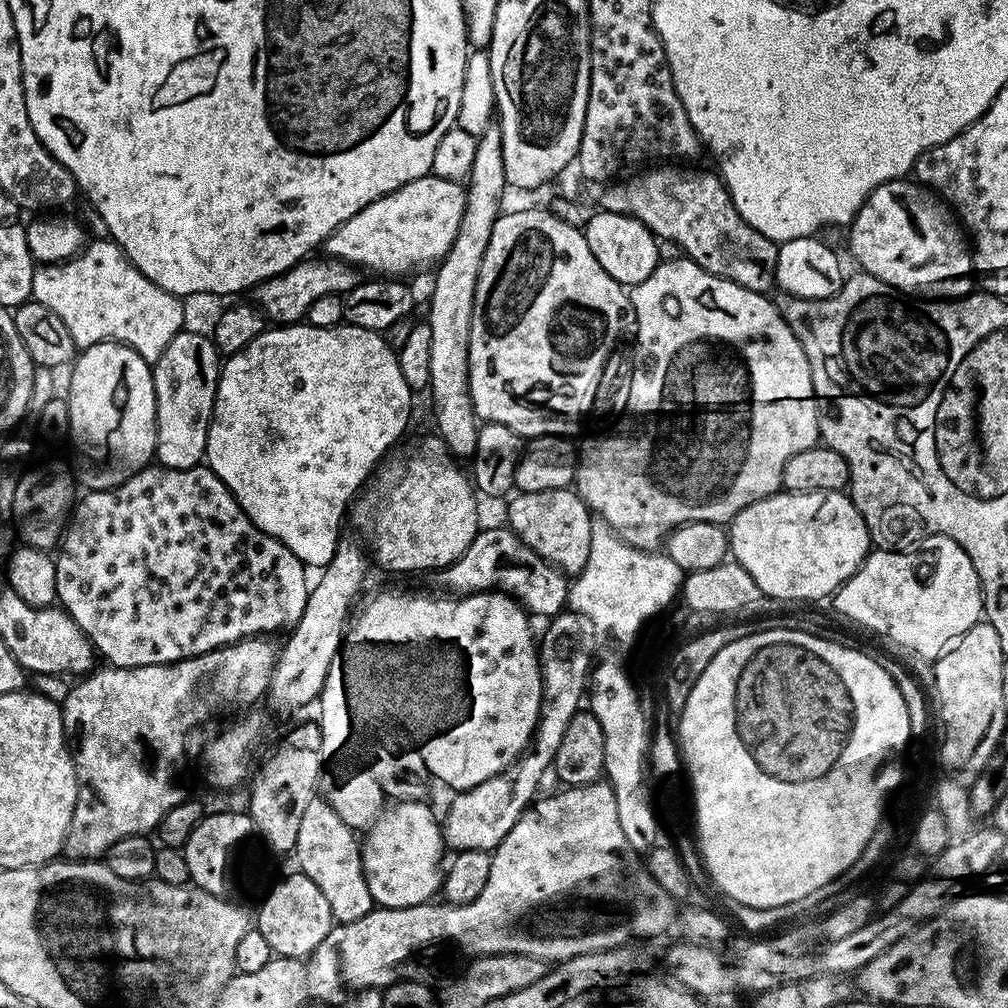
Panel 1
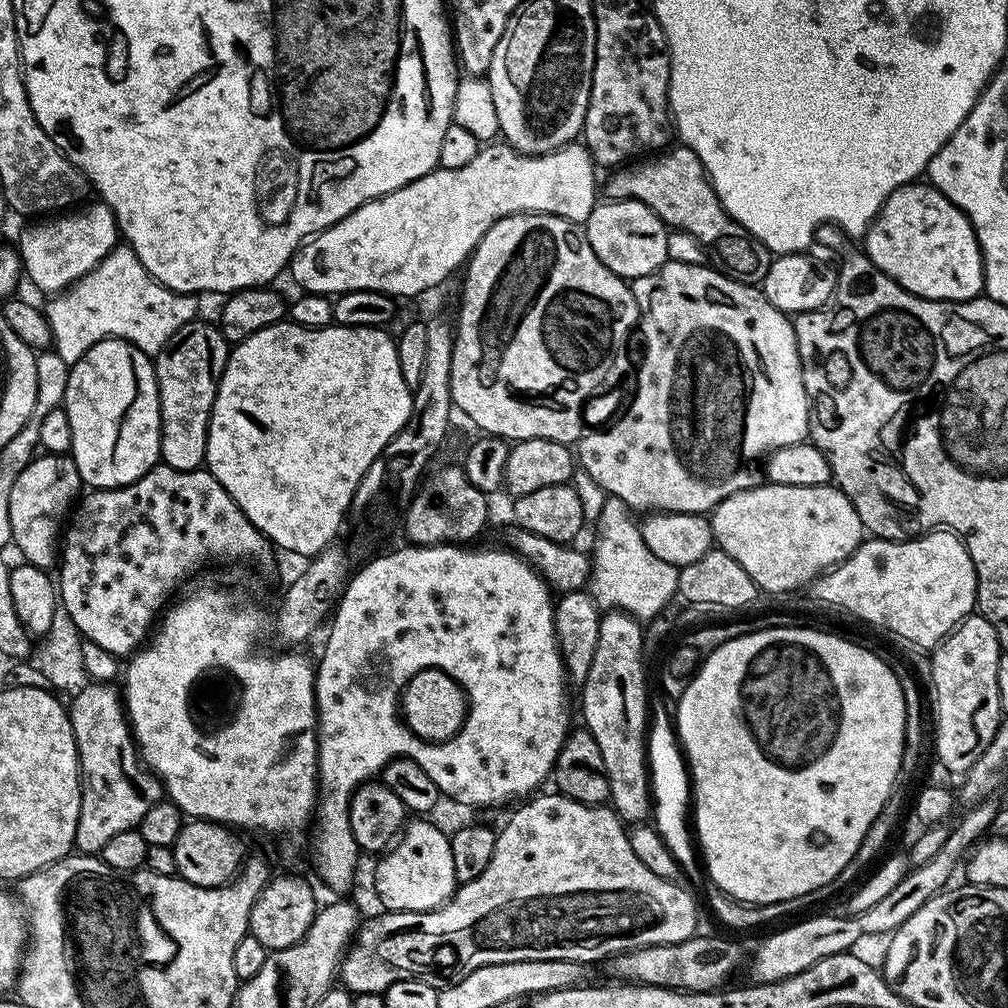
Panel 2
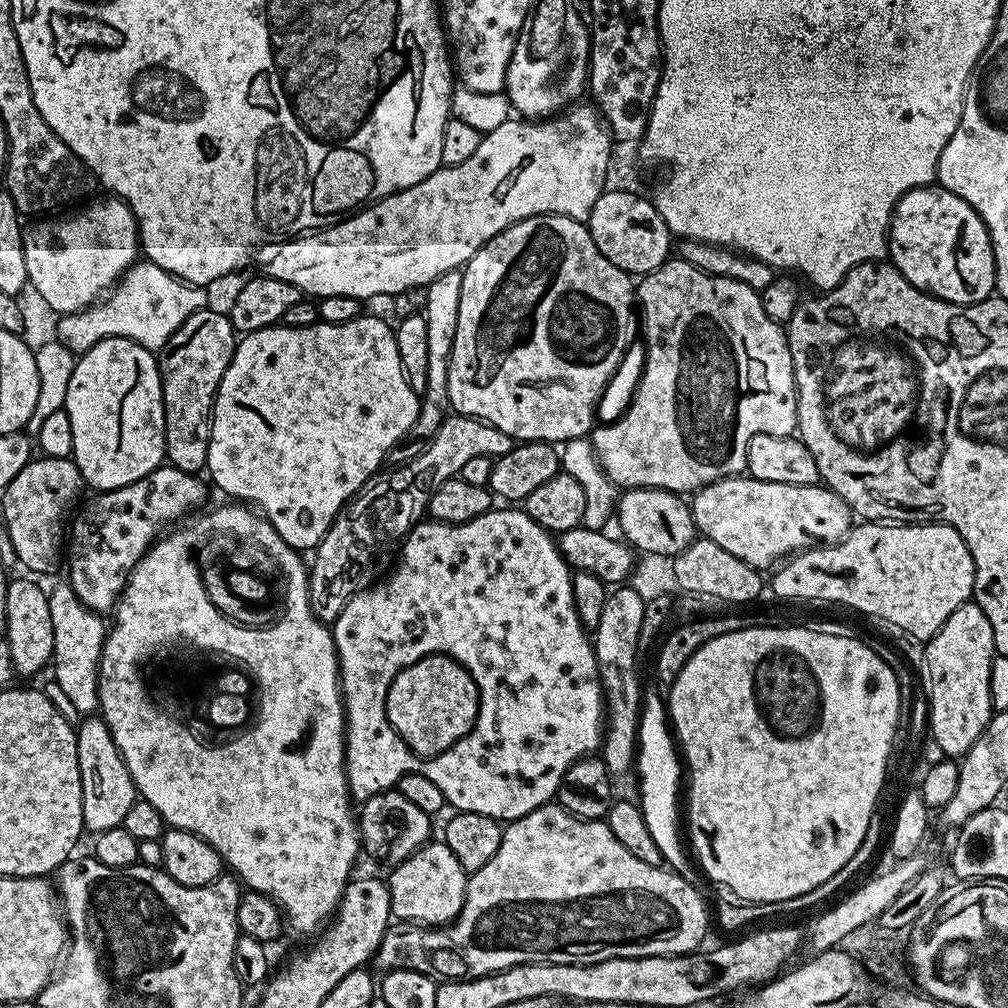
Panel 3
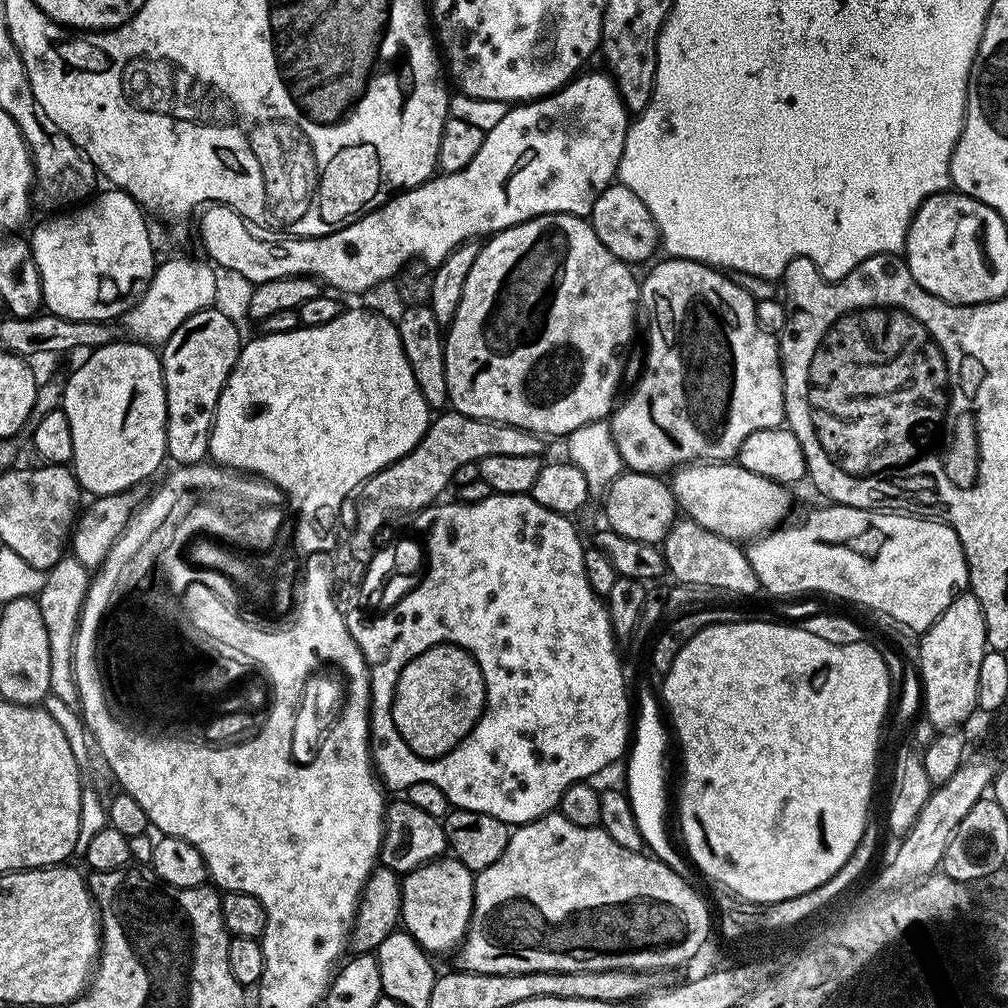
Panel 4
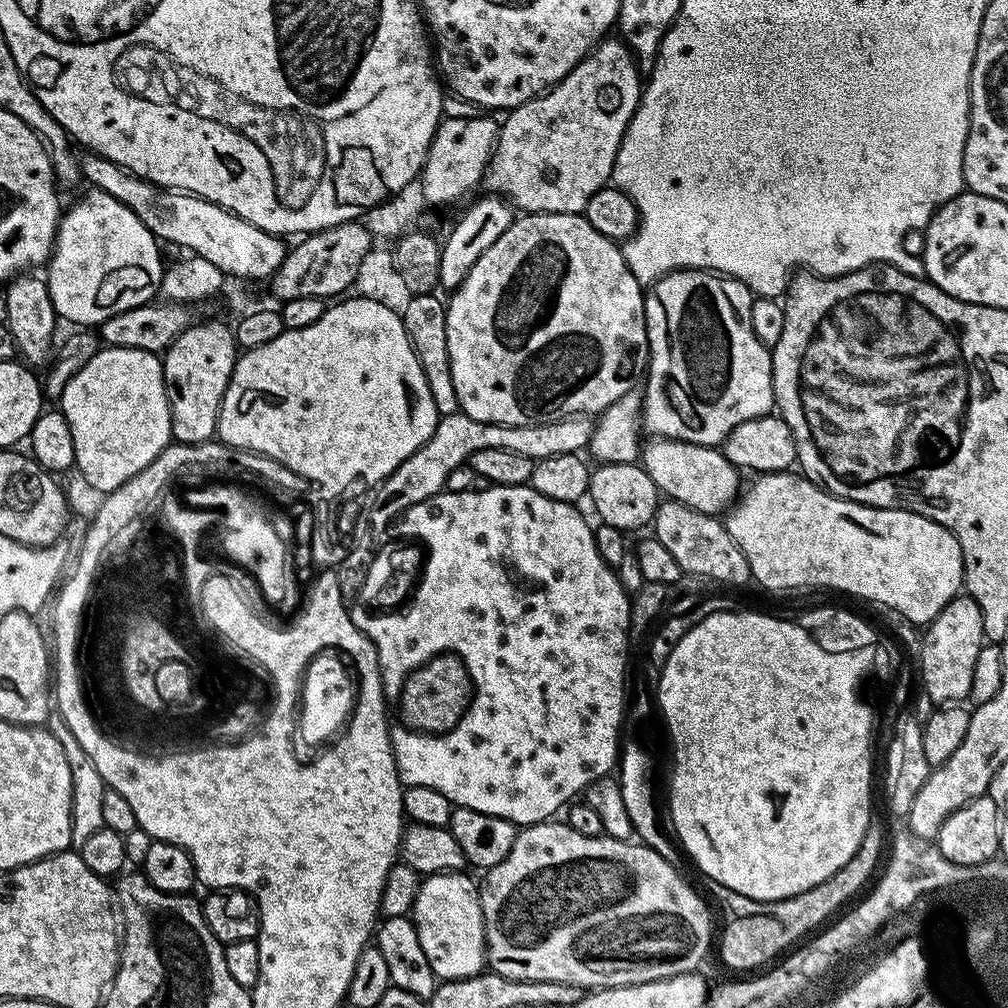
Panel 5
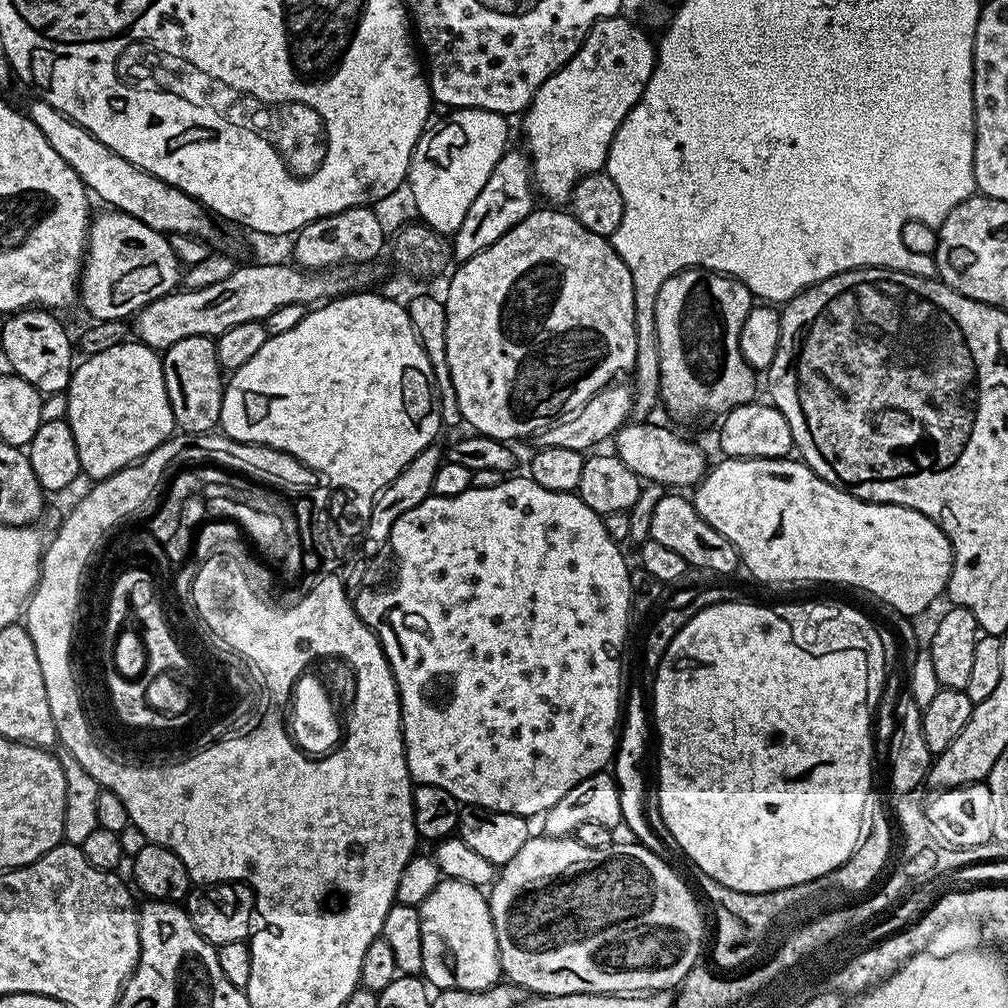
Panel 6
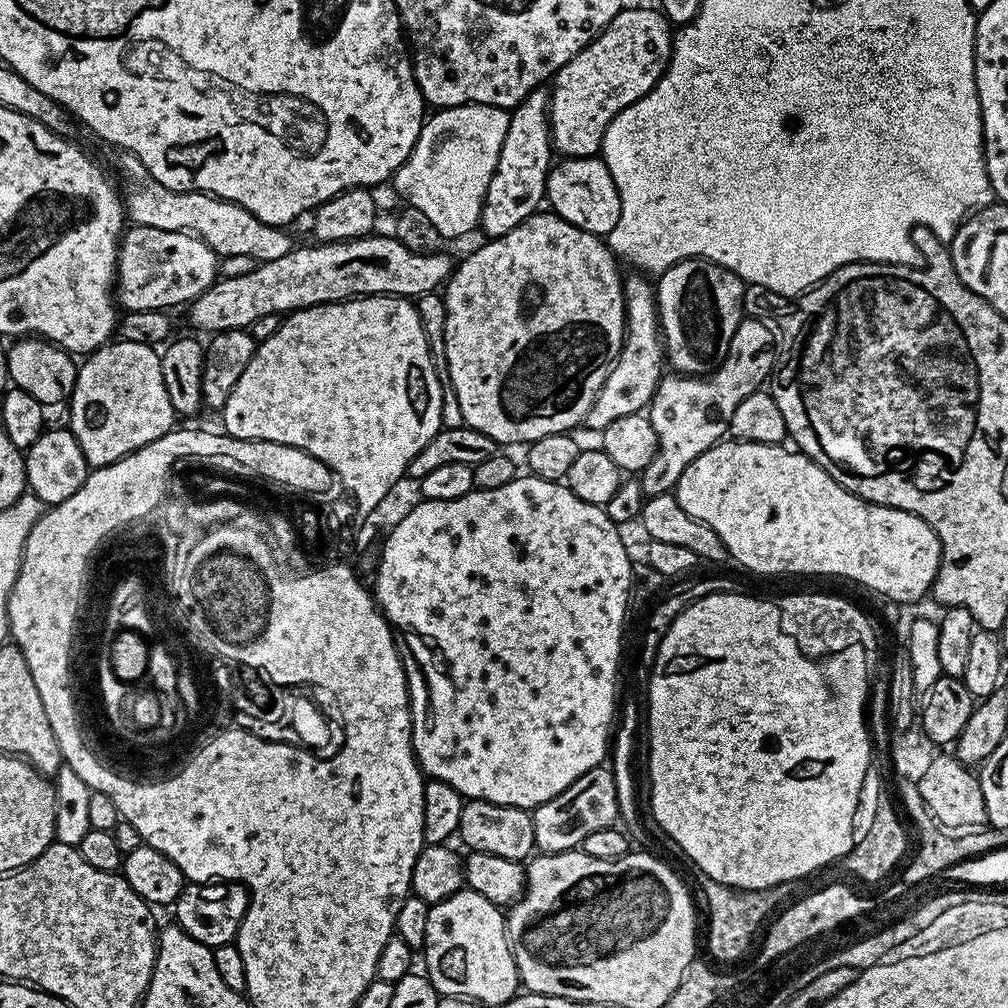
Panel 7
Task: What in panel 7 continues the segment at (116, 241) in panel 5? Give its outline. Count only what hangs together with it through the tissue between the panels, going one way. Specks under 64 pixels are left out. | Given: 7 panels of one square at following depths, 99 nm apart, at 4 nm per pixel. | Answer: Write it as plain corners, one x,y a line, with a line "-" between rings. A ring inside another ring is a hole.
135,225
121,237
120,251
117,252
116,298
125,311
161,311
170,310
174,304
191,305
217,279
218,255
191,232

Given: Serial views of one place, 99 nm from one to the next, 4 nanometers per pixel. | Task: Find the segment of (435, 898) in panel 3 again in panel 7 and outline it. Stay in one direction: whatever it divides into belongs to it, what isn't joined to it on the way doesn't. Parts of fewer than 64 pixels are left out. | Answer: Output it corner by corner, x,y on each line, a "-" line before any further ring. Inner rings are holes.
461,890
429,907
422,955
428,967
426,975
441,996
464,996
482,1006
504,1006
521,991
520,975
508,946
505,913
477,892

